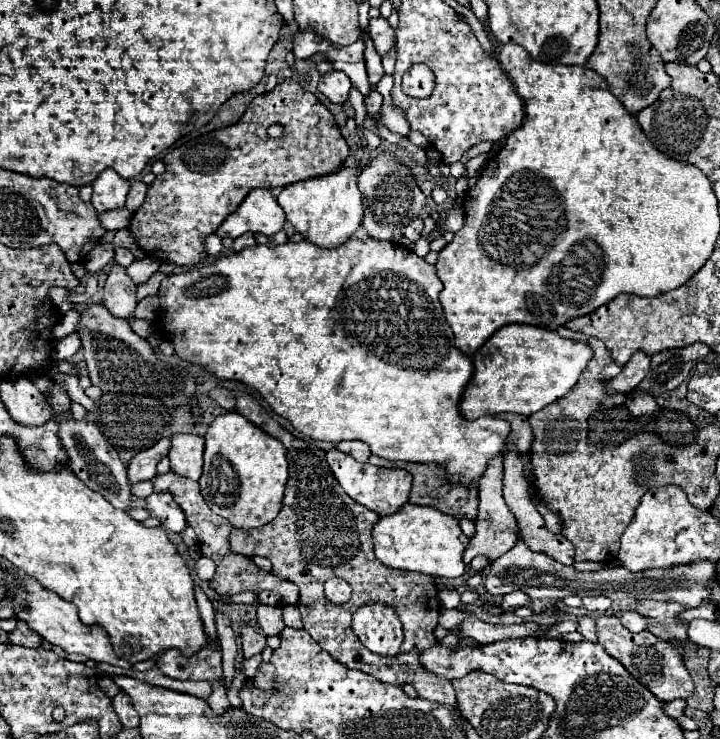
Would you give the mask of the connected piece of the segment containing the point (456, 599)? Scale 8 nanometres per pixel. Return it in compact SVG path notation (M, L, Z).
M442 589L442 591L438 593L438 599L440 599L442 607L446 607L446 609L456 609L456 607L460 607L460 593L458 593L458 591L446 591L446 589Z

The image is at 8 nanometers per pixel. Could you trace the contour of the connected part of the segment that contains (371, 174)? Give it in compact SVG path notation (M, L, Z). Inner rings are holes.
M382 151L362 169L362 173L358 175L358 189L364 199L362 227L374 239L388 239L398 243L402 239L404 227L412 219L418 219L422 209L426 207L426 195L416 185L410 167L404 165L404 161L398 159L392 151Z

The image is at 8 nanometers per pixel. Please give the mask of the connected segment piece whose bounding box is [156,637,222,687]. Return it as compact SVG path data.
M208 637L206 645L192 657L184 657L180 649L160 651L156 657L156 667L172 679L210 681L214 687L220 687L214 681L222 677L222 651L220 645Z

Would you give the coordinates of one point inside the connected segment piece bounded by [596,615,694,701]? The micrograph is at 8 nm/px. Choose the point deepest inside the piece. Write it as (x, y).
(657, 664)

